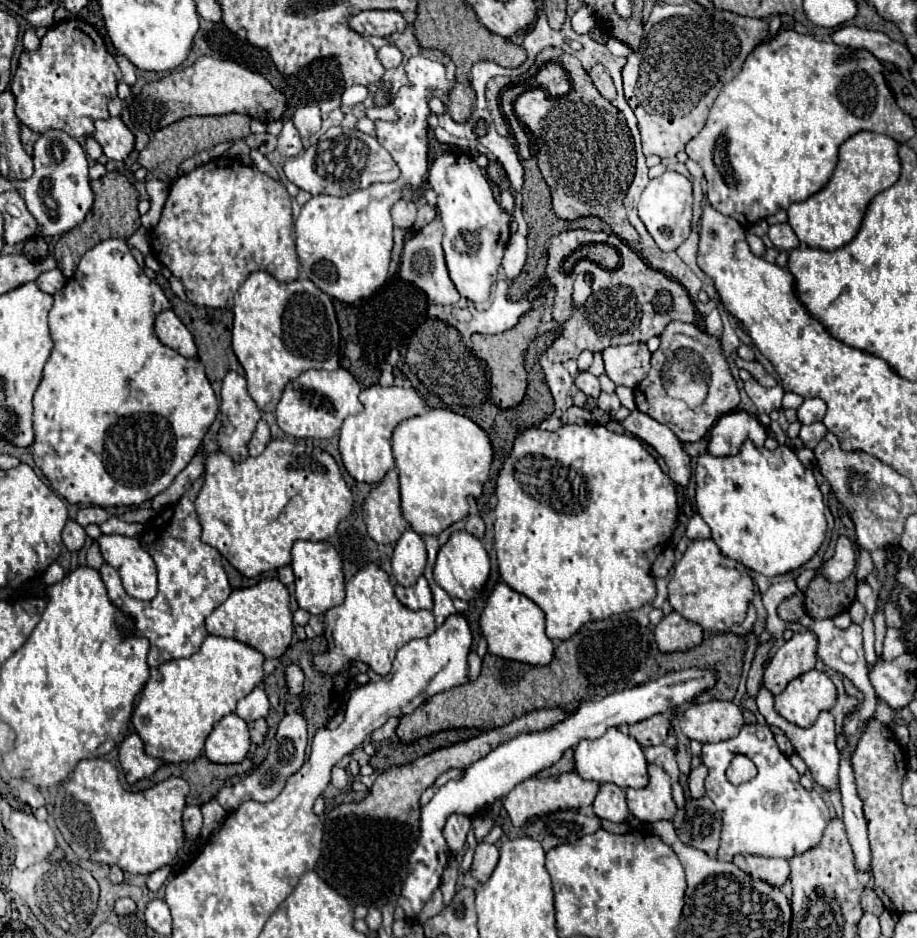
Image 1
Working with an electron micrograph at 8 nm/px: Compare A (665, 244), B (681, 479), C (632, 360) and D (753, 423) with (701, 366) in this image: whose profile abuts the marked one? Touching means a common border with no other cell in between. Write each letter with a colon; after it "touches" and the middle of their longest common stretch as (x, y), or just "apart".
A: apart
B: touches (660, 422)
C: touches (647, 372)
D: touches (718, 417)

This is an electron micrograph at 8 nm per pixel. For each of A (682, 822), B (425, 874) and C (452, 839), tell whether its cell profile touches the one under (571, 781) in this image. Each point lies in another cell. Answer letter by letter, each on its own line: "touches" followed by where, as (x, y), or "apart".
A: apart
B: touches (518, 784)
C: apart

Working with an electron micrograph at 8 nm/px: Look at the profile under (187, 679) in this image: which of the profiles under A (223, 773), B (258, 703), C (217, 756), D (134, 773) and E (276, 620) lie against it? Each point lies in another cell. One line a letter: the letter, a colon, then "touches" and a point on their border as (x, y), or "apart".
A: touches (184, 761)
B: touches (245, 696)
C: touches (212, 729)
D: touches (144, 747)
E: touches (241, 641)

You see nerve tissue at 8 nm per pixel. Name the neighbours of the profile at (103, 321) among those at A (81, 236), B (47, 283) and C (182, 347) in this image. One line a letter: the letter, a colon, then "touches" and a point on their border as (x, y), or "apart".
A: touches (92, 248)
B: touches (61, 288)
C: touches (166, 344)

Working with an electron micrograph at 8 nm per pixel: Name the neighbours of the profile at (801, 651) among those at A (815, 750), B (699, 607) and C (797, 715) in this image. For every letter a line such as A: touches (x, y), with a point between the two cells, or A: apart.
A: touches (767, 689)
B: apart
C: touches (794, 678)

